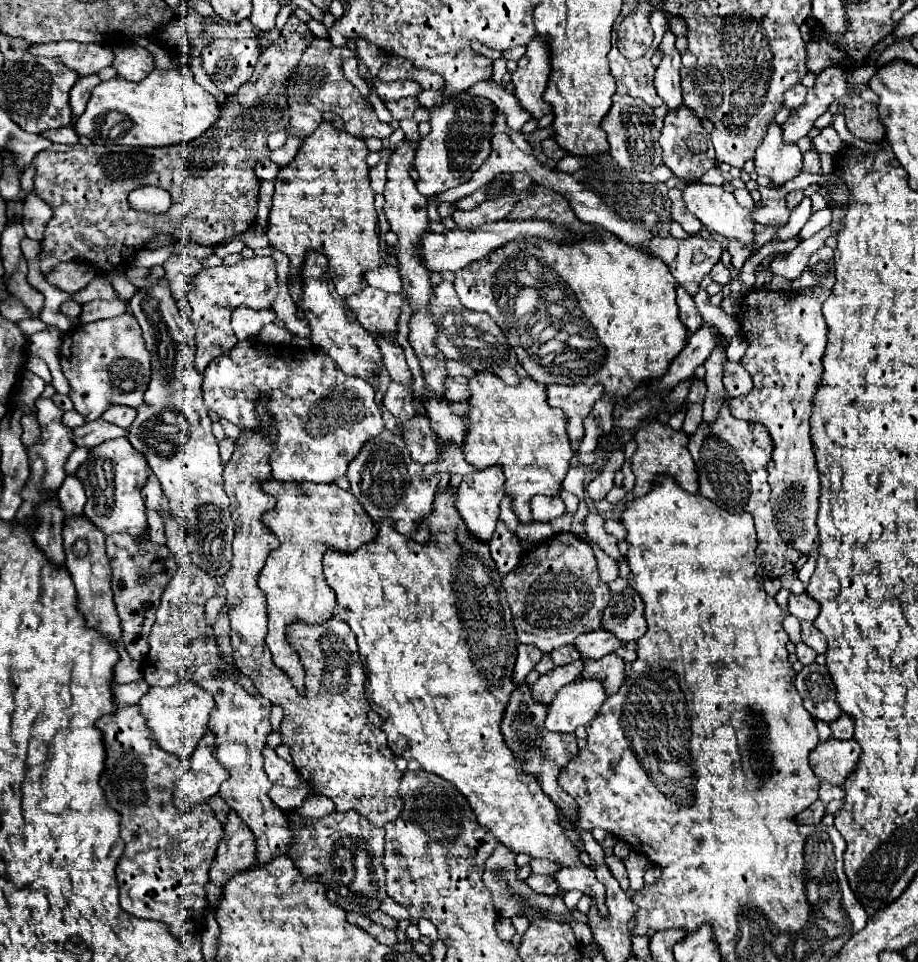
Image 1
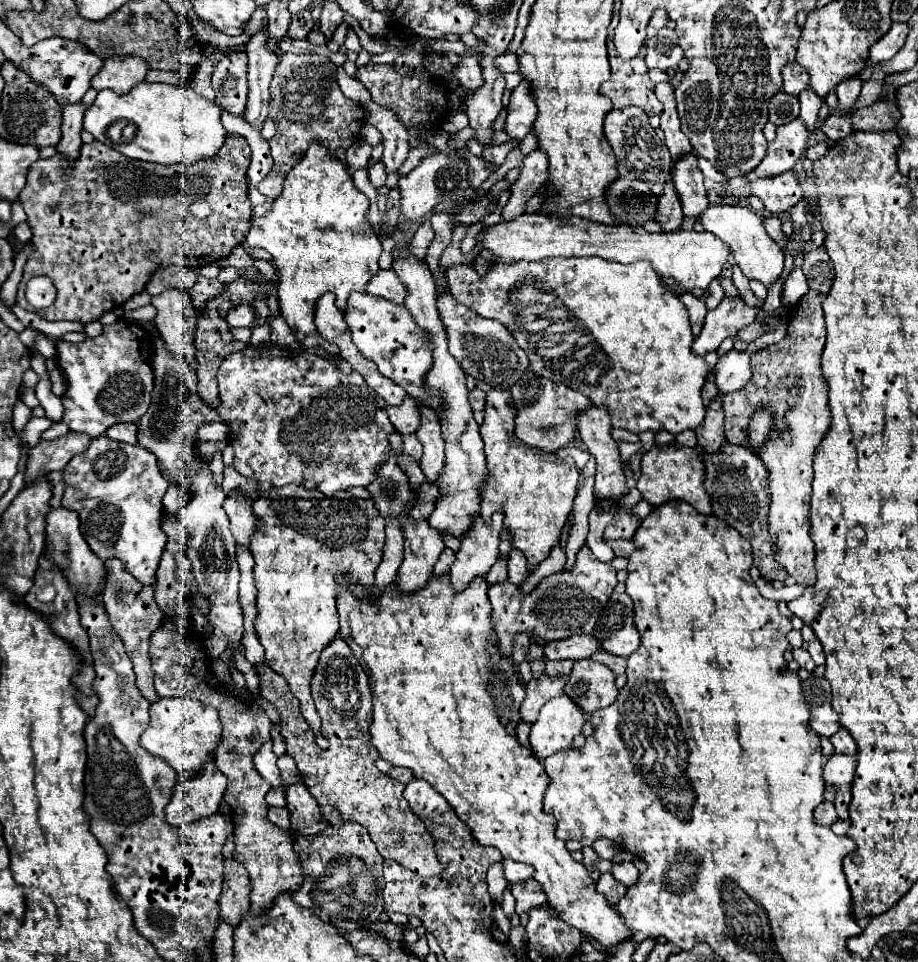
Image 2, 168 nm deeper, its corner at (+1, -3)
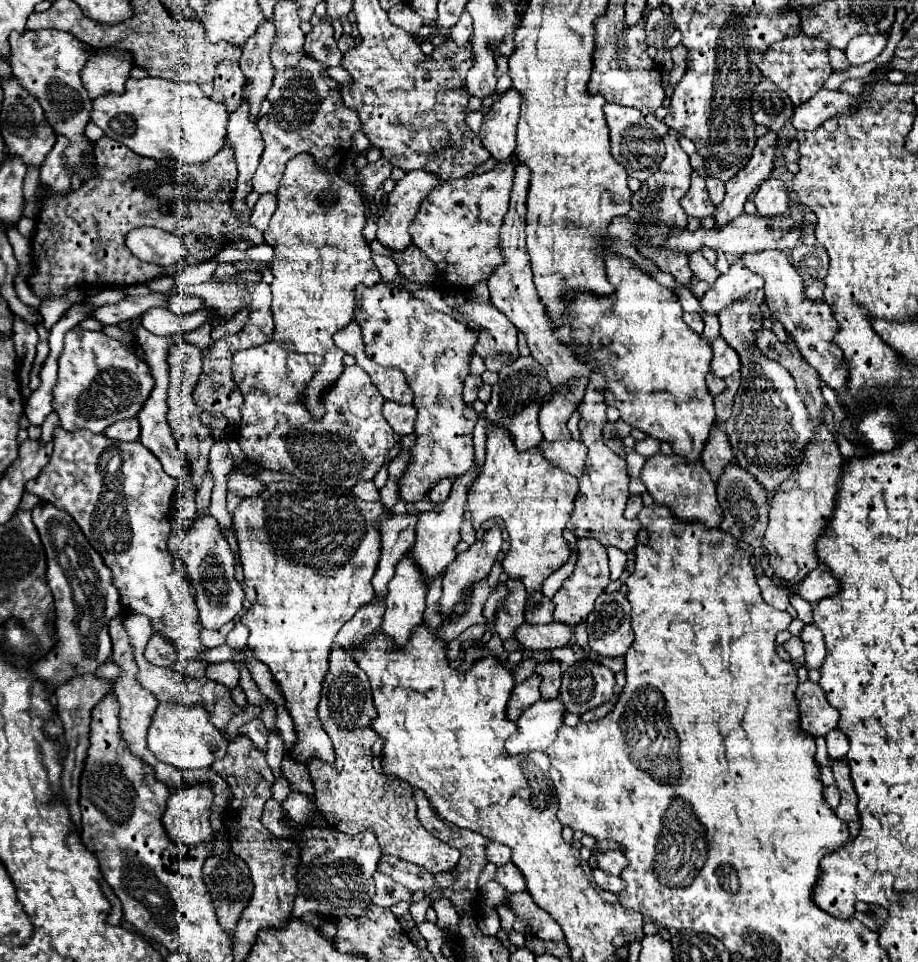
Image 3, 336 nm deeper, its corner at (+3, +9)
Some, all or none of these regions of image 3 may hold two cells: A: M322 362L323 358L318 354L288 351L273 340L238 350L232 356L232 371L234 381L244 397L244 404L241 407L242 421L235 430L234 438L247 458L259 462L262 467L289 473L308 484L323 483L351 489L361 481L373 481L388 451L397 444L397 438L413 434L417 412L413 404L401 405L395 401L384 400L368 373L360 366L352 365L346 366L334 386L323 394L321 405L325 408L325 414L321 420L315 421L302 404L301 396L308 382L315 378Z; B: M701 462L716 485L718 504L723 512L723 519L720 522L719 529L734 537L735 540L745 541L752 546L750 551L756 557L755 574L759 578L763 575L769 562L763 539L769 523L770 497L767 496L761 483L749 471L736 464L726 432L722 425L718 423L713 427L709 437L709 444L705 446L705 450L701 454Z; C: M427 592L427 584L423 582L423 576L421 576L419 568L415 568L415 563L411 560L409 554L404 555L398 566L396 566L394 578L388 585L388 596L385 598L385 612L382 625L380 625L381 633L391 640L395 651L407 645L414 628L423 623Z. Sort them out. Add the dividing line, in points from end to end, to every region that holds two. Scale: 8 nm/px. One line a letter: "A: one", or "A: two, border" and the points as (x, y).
A: two, border (385, 400), (382, 405), (384, 420), (397, 437)
B: two, border (735, 462), (728, 464), (723, 469), (716, 483)
C: one

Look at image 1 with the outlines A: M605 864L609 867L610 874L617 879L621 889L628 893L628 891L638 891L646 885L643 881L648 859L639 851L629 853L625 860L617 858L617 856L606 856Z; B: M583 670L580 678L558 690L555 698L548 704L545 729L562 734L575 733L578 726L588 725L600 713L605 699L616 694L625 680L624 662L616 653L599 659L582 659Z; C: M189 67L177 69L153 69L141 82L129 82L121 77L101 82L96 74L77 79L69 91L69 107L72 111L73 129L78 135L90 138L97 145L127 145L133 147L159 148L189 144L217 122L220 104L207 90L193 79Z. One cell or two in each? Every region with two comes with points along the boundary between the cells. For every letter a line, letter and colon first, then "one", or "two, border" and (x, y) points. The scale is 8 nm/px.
A: two, border (623, 860), (622, 863), (629, 880), (630, 889)
B: two, border (580, 678), (596, 679), (603, 687), (604, 693), (607, 696)
C: two, border (100, 81), (91, 91), (84, 112), (75, 121)

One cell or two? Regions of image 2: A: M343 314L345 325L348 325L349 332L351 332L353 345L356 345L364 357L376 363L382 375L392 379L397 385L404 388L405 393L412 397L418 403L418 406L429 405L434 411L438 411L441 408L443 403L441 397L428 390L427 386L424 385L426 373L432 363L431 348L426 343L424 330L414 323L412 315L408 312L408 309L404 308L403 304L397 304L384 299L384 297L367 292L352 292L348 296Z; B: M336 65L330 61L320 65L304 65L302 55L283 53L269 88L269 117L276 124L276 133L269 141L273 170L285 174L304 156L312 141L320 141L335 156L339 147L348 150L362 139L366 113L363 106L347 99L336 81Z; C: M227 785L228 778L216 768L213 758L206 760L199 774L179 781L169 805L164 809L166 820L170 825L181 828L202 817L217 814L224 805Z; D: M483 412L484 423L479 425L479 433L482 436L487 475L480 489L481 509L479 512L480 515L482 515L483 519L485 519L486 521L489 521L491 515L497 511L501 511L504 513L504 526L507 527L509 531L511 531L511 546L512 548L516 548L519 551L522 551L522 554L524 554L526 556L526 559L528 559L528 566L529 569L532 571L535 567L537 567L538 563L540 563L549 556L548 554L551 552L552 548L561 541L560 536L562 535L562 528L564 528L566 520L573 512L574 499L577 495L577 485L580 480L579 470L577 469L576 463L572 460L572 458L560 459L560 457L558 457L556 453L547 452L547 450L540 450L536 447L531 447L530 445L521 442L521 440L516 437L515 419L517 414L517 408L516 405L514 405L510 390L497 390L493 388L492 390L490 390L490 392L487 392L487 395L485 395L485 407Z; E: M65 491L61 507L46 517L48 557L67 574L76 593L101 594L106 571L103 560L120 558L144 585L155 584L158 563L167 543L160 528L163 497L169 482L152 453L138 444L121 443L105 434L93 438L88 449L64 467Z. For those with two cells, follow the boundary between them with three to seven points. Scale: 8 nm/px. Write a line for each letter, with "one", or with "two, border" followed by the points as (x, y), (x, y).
A: one
B: one
C: one
D: one
E: two, border (61, 506), (67, 506), (77, 513), (79, 531), (83, 539), (88, 547), (103, 559)

